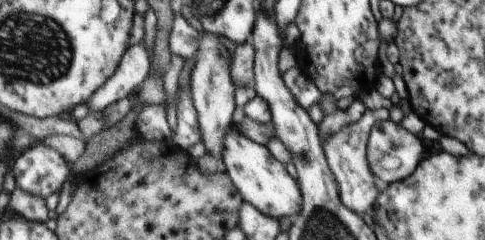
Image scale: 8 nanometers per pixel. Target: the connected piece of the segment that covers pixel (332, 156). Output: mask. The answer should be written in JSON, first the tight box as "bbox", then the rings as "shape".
{"bbox":[323,108,391,215],"shape":[[[378,108],[375,110],[366,110],[363,116],[353,124],[345,125],[336,133],[330,134],[323,139],[323,148],[325,156],[332,170],[333,176],[336,177],[339,185],[339,194],[341,202],[350,208],[354,213],[364,215],[373,209],[376,198],[380,193],[376,176],[369,168],[368,162],[368,136],[371,129],[378,123],[388,120],[391,112],[386,108]]]}

